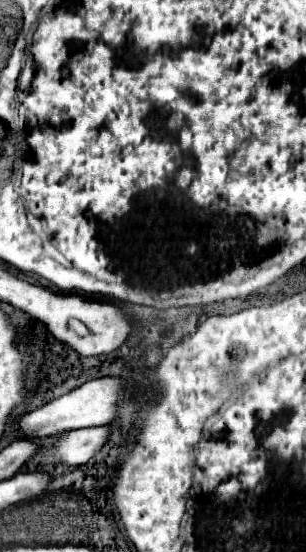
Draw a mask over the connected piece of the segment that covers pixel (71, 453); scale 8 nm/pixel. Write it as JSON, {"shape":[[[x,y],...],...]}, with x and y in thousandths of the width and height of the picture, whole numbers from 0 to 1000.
{"shape":[[[317,772],[317,775],[265,775],[219,783],[180,808],[180,826],[193,837],[225,844],[265,844],[284,841],[356,797],[356,772]]]}

